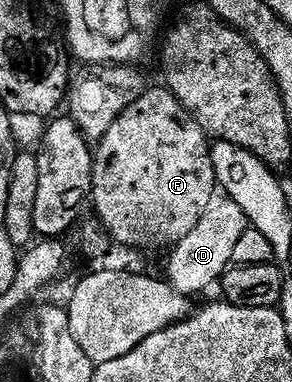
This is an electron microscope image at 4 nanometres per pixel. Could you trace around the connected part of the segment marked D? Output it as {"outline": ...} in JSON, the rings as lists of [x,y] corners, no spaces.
{"outline":[[[227,195],[213,197],[210,207],[206,207],[206,215],[198,219],[198,227],[194,227],[194,231],[190,231],[190,235],[186,235],[186,239],[179,241],[171,250],[172,258],[168,261],[166,274],[168,284],[185,295],[200,293],[215,281],[217,284],[232,265],[234,246],[249,227],[242,207],[238,207],[234,199]]]}

